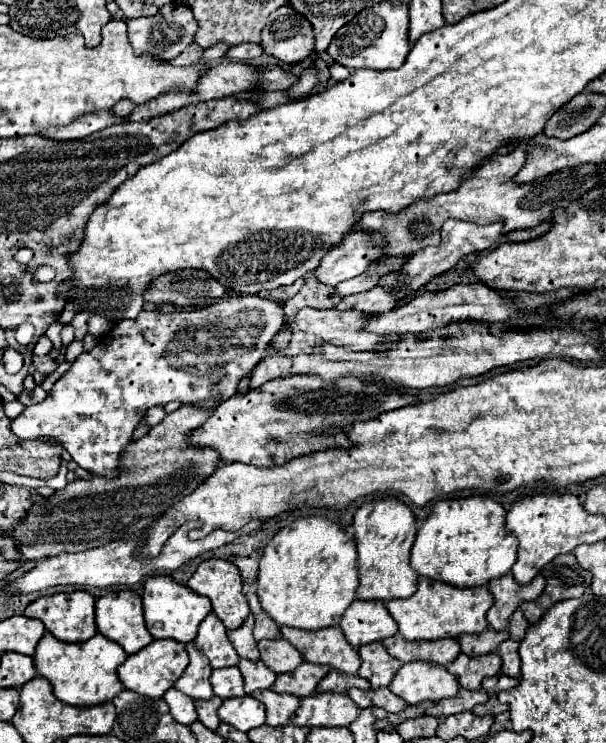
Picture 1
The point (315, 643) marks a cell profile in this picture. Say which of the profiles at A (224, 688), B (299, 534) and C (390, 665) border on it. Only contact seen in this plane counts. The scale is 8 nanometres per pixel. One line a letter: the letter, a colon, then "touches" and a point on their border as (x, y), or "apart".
A: apart
B: touches (308, 630)
C: touches (360, 660)

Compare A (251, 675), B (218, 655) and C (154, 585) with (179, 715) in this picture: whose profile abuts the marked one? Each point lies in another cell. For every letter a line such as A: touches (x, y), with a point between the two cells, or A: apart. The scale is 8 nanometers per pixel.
A: apart
B: apart
C: apart

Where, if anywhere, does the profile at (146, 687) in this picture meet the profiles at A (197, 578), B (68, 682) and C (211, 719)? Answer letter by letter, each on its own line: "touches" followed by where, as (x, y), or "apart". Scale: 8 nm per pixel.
A: apart
B: touches (118, 675)
C: apart

